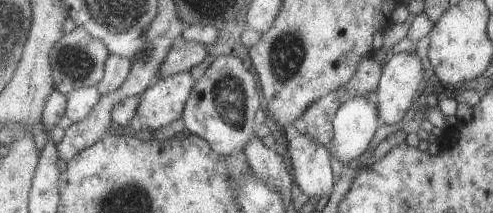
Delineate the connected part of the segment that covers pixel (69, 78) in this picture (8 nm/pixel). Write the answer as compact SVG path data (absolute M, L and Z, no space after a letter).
M77 26L64 34L51 51L55 89L68 96L77 89L98 86L104 79L105 65L111 54L105 41L95 38L85 27Z

